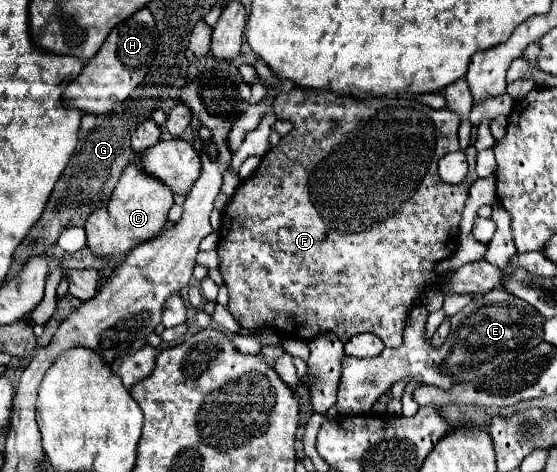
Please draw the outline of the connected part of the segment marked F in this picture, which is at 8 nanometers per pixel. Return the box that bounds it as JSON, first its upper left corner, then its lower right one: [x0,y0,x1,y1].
[218,89,478,347]

